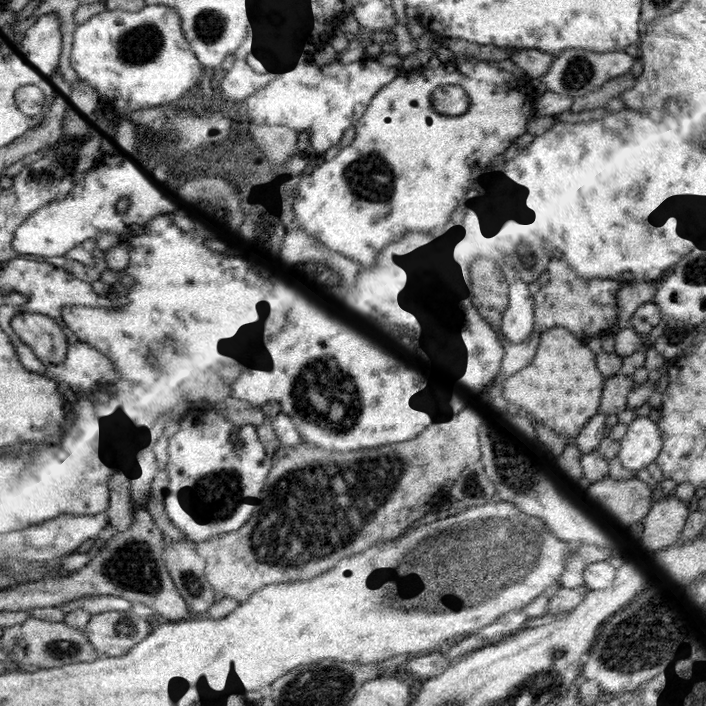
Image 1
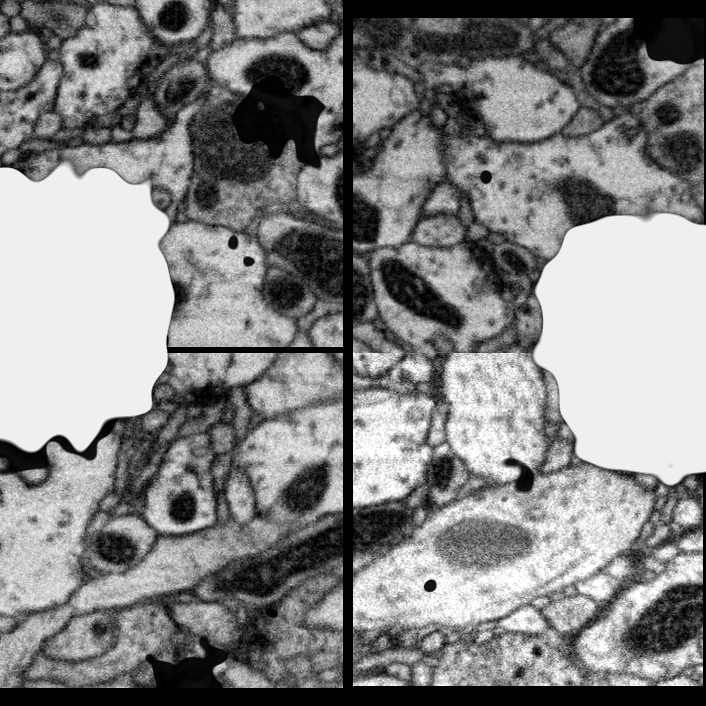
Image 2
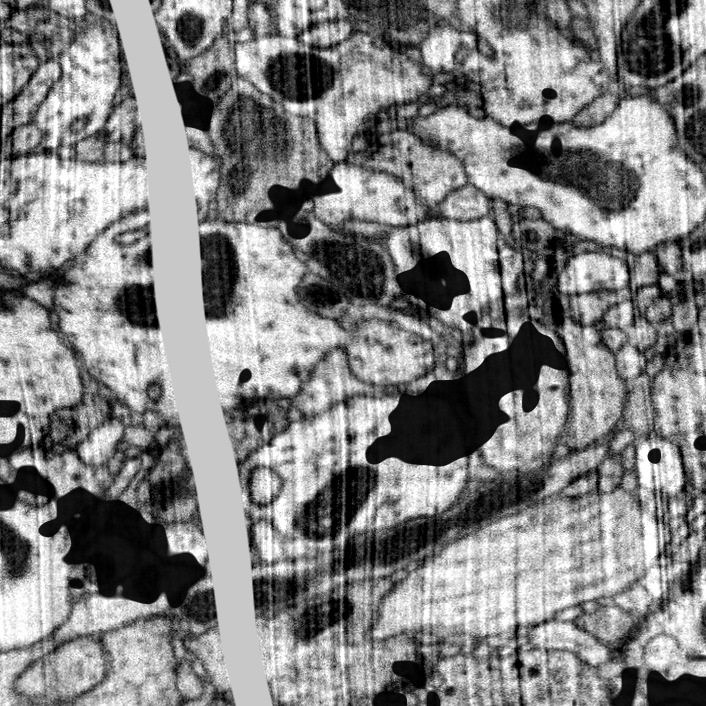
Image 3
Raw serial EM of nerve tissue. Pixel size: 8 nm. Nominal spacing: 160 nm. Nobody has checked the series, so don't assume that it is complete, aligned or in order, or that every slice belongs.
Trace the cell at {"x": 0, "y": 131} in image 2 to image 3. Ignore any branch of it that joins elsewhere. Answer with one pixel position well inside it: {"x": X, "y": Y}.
{"x": 21, "y": 112}

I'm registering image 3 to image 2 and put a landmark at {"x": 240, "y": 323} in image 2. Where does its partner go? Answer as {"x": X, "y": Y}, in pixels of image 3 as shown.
{"x": 269, "y": 325}

